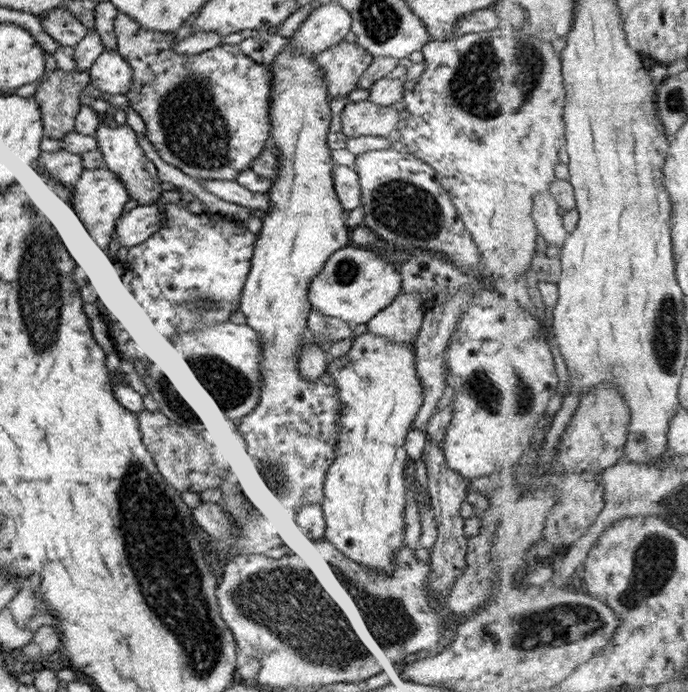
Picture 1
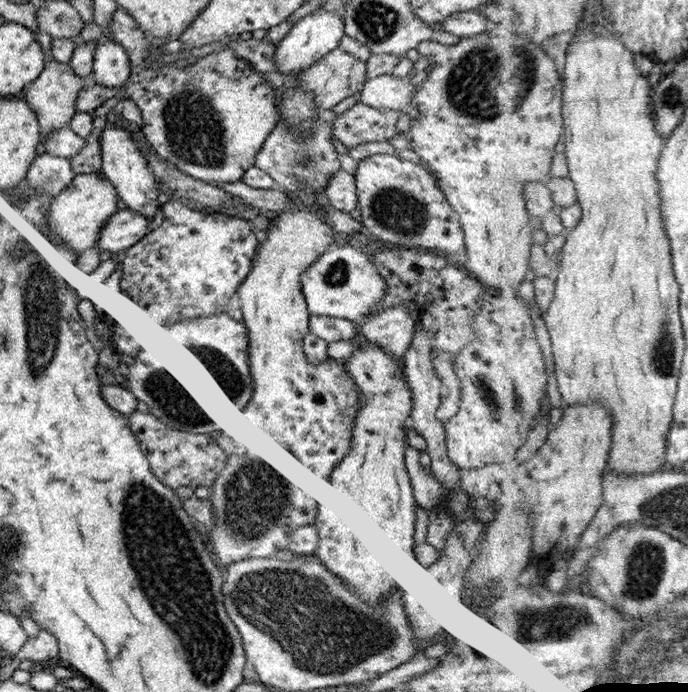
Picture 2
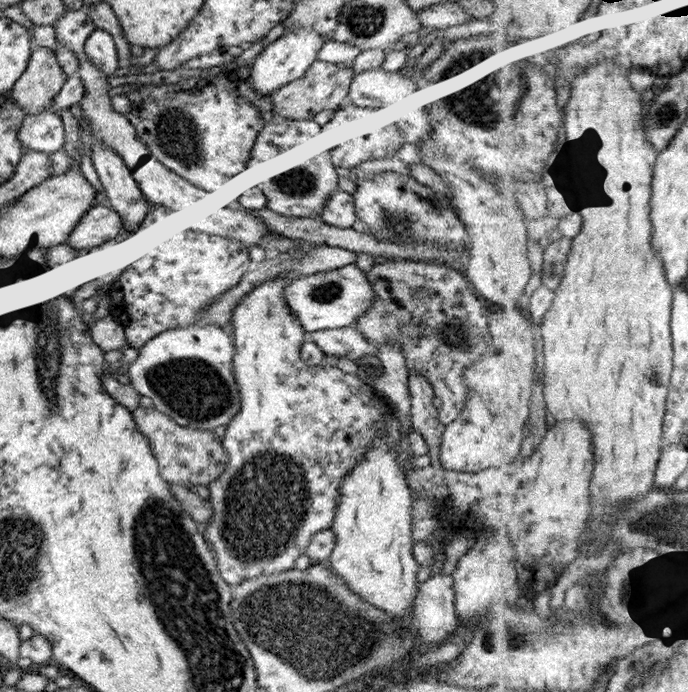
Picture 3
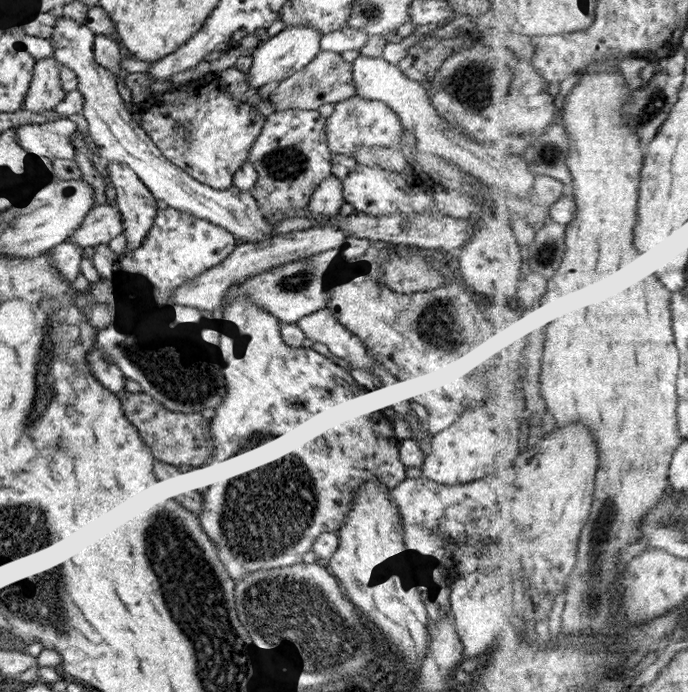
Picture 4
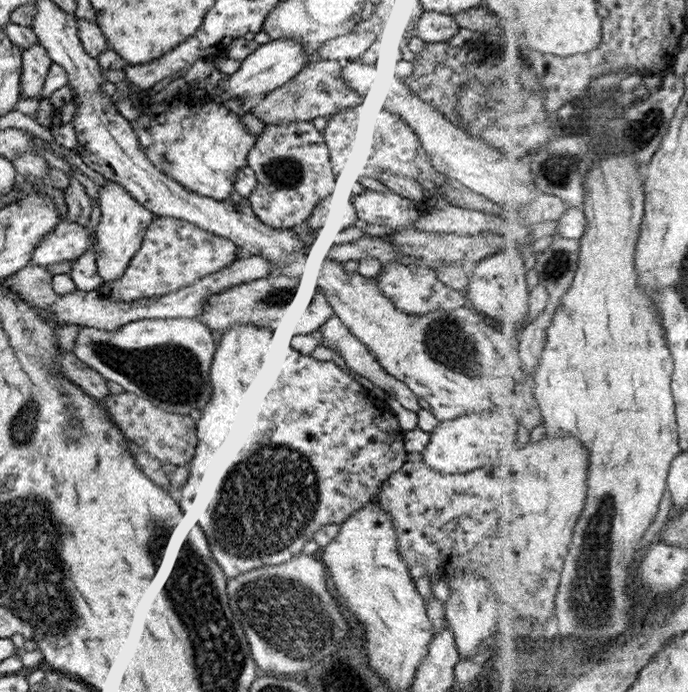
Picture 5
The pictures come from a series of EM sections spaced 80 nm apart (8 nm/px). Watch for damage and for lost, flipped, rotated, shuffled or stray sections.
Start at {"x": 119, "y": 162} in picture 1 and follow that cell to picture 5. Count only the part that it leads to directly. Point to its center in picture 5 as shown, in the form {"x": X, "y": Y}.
{"x": 123, "y": 224}

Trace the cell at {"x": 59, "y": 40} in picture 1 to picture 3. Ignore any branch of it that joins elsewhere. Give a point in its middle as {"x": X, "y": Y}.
{"x": 46, "y": 10}

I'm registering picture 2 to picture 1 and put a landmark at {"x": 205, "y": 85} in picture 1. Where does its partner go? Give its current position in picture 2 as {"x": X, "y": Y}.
{"x": 206, "y": 82}

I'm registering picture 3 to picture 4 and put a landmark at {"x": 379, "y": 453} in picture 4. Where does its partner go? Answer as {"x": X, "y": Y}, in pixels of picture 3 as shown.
{"x": 386, "y": 442}

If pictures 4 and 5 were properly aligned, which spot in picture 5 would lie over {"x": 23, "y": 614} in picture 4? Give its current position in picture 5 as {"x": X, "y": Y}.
{"x": 6, "y": 600}

